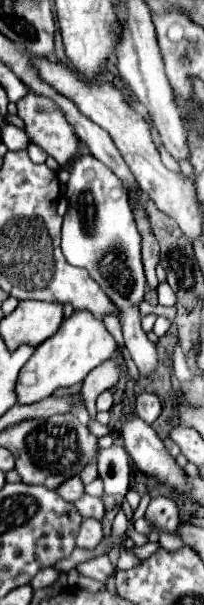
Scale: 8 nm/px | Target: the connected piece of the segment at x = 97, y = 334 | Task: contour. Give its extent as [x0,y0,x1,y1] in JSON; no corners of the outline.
[16,311,118,405]

